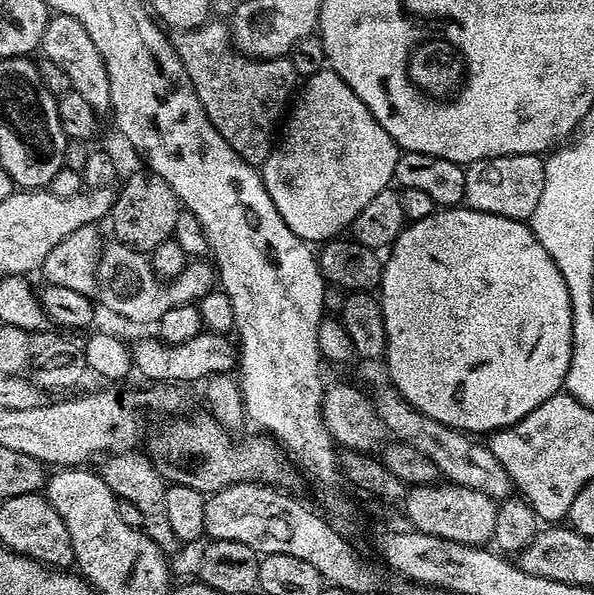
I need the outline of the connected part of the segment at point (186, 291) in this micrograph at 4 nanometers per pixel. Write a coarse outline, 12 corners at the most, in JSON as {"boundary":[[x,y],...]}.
{"boundary":[[105,243],[96,296],[124,320],[155,325],[213,291],[218,273],[189,262],[165,282],[145,253]]}

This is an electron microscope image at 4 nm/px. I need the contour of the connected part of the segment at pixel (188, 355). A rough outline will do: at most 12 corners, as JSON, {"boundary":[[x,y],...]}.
{"boundary":[[201,330],[177,344],[131,345],[137,373],[152,382],[228,374],[238,348]]}

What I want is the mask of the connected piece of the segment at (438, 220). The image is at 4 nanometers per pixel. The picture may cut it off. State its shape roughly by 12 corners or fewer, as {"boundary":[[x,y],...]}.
{"boundary":[[444,206],[378,299],[391,387],[491,434],[565,387],[566,278]]}

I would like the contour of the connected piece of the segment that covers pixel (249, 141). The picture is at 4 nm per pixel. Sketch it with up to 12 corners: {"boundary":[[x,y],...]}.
{"boundary":[[210,18],[171,42],[218,134],[263,166],[298,84]]}

